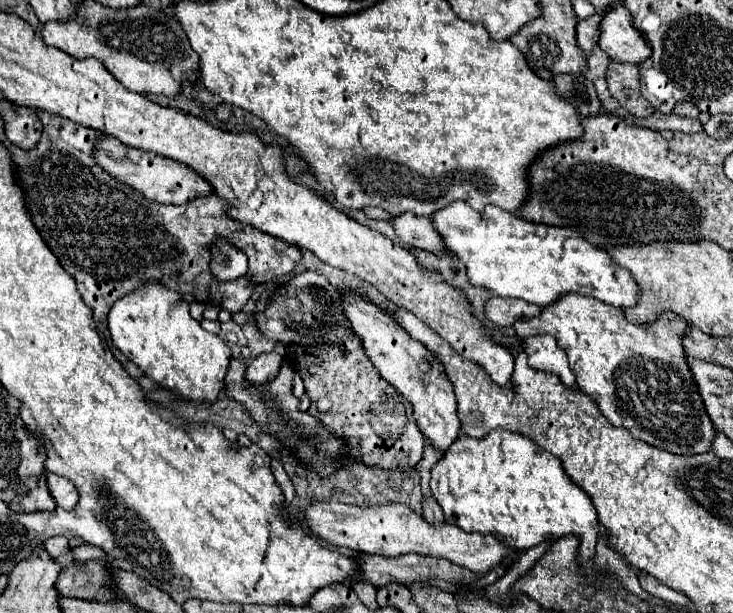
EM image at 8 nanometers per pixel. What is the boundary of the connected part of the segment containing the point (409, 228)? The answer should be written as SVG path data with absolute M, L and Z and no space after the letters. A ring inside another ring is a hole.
M402 213L400 217L390 221L396 229L396 235L402 239L402 243L418 249L426 249L432 253L448 253L444 247L444 241L440 239L440 233L432 227L430 217L418 217L414 213Z

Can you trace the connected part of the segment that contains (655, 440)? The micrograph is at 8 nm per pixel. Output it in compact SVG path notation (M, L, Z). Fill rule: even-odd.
M568 293L556 303L544 307L544 311L538 317L518 321L514 329L520 339L542 333L552 335L558 341L560 349L568 355L568 363L578 387L586 395L596 399L602 415L610 423L628 429L636 439L676 455L696 455L708 453L712 449L712 435L716 433L716 429L706 413L704 401L700 397L698 385L688 367L686 353L682 347L682 337L688 331L688 323L672 311L662 313L652 325L632 325L626 321L624 311L620 307L582 297L578 293Z

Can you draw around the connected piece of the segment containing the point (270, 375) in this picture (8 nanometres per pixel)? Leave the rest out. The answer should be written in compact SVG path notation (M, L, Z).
M276 351L258 355L246 369L246 381L250 385L262 385L272 381L278 375L278 369L282 365L282 355Z

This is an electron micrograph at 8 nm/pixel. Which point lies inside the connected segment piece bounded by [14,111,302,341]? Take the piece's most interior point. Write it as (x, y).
(111, 239)

